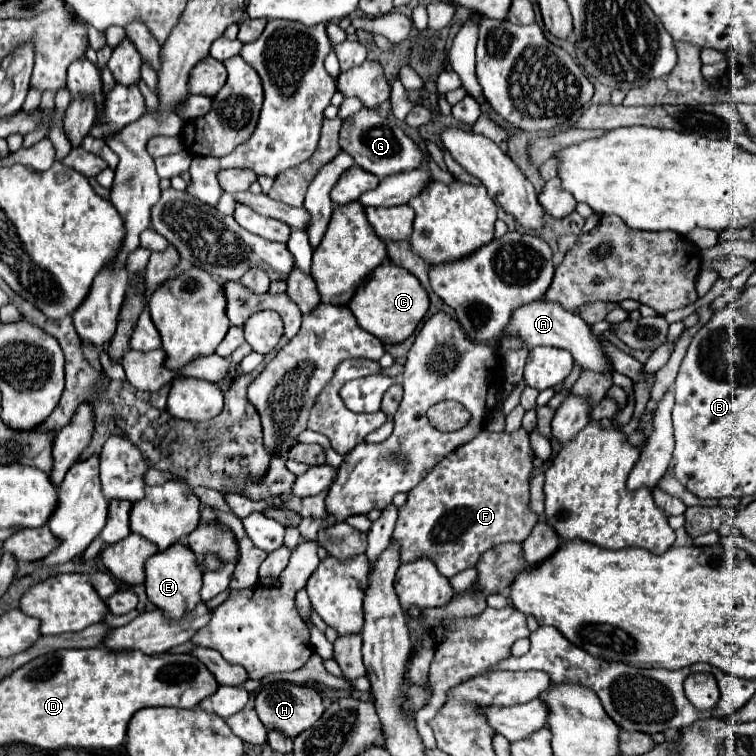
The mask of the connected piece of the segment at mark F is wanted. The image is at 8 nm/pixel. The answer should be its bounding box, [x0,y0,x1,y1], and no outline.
[392,429,538,579]

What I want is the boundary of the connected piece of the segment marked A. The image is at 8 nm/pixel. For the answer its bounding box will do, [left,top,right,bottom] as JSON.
[506,301,614,375]

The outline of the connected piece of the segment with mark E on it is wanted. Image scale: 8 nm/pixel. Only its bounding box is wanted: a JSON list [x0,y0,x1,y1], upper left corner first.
[144,543,202,619]

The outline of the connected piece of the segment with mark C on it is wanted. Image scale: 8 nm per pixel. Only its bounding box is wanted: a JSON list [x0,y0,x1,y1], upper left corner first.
[348,263,428,343]

